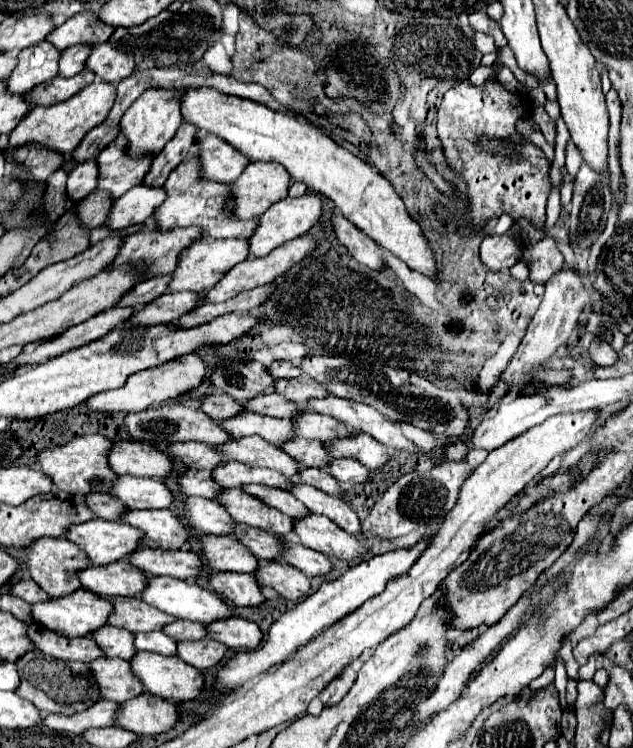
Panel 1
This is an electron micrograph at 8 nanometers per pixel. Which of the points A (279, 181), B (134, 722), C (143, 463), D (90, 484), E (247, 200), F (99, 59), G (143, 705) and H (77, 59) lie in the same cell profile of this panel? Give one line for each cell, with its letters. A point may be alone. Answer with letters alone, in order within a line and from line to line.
A E
B G
C
D
F
H

